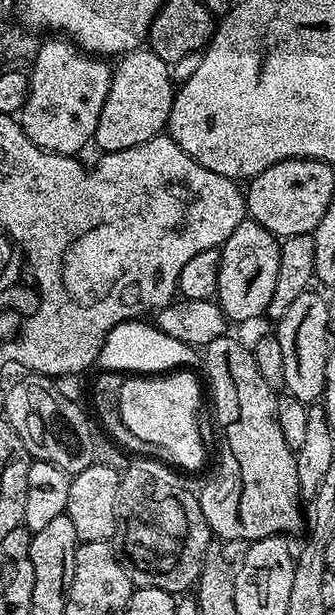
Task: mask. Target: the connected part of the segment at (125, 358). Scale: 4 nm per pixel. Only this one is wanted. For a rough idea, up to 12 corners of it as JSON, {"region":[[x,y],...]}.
{"region":[[148,321],[118,324],[101,345],[103,372],[194,369],[201,352]]}

